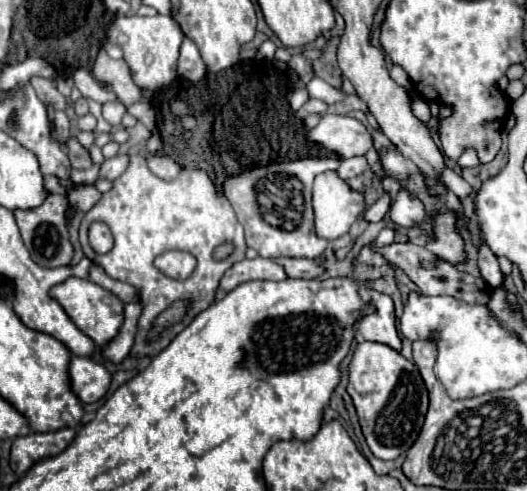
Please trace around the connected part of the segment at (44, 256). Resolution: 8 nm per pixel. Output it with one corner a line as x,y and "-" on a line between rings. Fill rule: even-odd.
48,192
44,202
38,208
30,208
30,210
16,210
16,222
22,234
22,240
32,256
32,260
36,264
40,264
42,268
58,268
58,266
66,266
72,260
72,244
68,238
68,228
66,228
66,208
68,208
68,200
64,194
52,194

